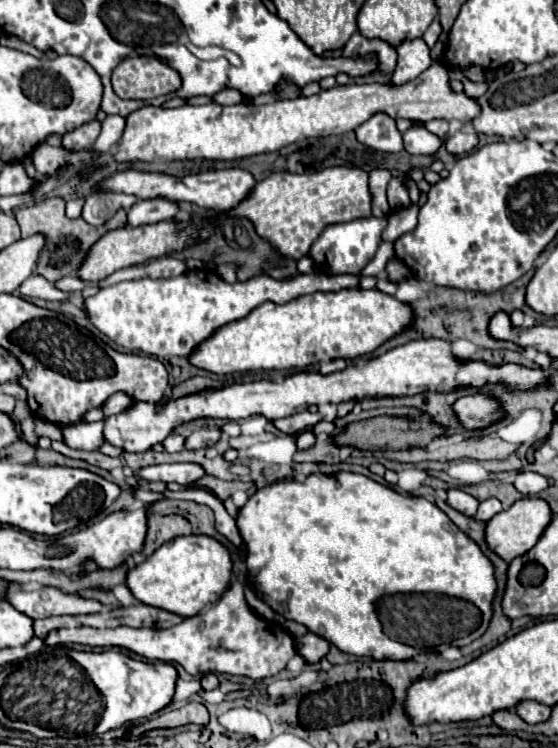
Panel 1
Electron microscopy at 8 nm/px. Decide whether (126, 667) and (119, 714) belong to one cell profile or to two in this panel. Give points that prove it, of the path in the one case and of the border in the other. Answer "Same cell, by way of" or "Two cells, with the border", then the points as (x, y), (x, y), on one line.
Same cell, by way of (118, 691)

